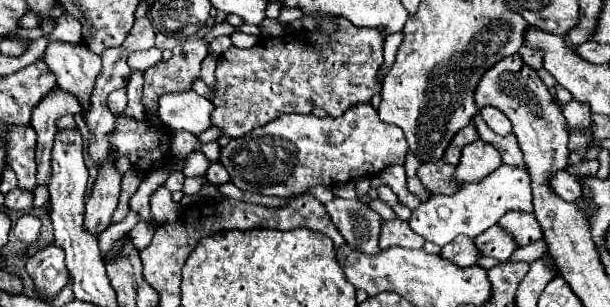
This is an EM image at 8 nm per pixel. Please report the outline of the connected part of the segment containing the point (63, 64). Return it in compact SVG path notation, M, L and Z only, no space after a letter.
M49 40L43 62L55 74L57 86L73 92L87 108L89 92L93 90L97 72L101 72L101 56L89 52L83 44Z

